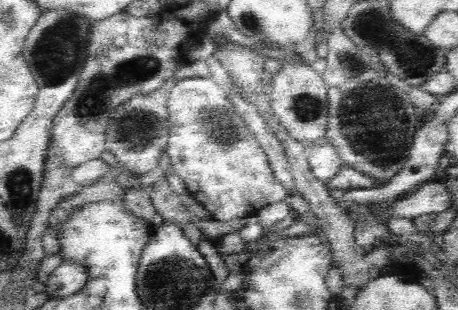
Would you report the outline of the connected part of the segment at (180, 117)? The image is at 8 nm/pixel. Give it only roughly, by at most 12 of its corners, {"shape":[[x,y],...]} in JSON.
{"shape":[[212,77],[167,100],[171,171],[222,222],[291,193]]}

